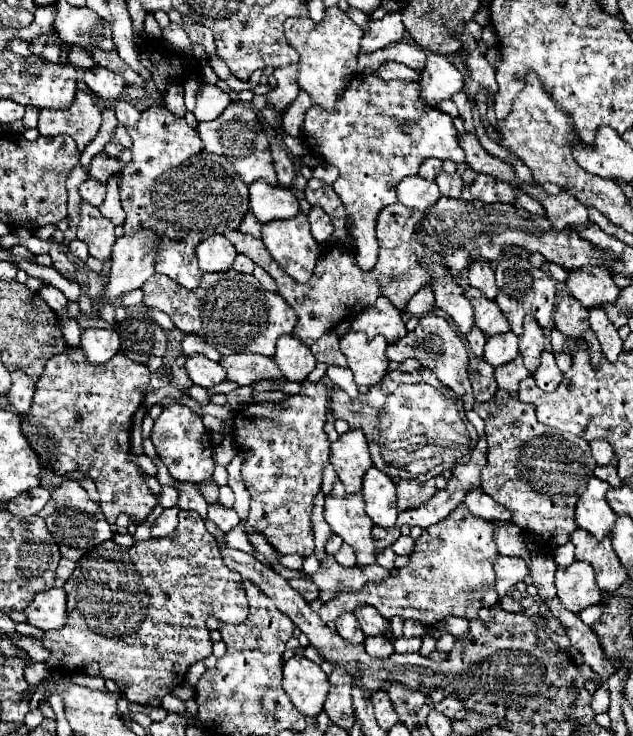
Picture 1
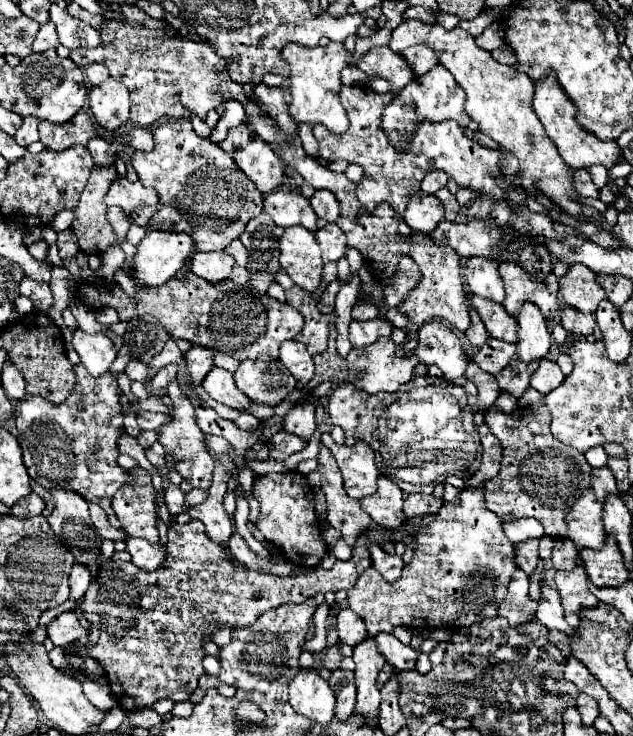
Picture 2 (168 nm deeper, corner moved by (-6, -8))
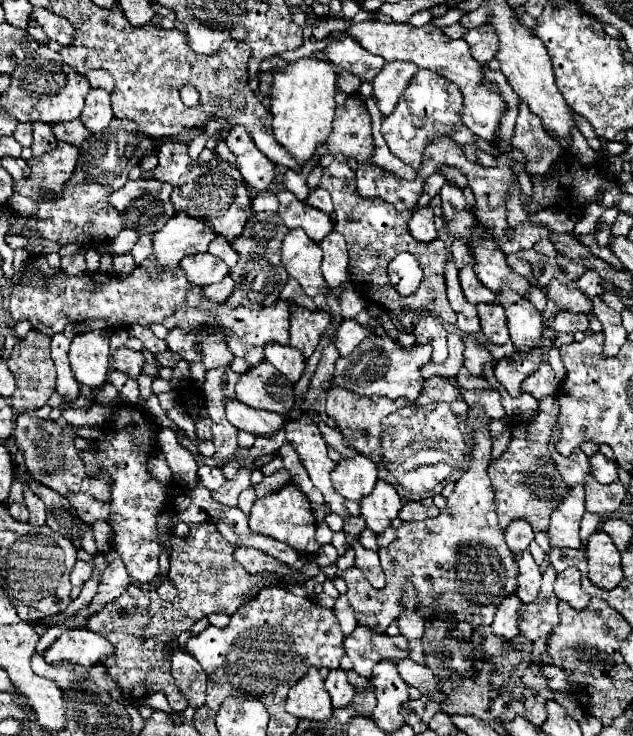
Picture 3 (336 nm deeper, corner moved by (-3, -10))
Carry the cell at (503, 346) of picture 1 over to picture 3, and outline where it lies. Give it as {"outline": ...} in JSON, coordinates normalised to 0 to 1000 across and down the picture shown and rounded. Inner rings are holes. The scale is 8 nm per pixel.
{"outline":[[[742,457],[733,459],[736,465],[736,476],[733,476],[733,497],[749,508],[749,511],[761,511],[765,500],[771,492],[777,492],[777,481],[752,462],[742,462]]]}

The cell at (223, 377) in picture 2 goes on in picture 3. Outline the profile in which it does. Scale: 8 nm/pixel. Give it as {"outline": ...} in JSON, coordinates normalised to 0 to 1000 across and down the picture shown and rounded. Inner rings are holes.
{"outline":[[[357,541],[357,568],[379,584],[398,587],[404,592],[430,592],[442,584],[449,565],[433,560],[417,560],[392,554],[373,541]]]}

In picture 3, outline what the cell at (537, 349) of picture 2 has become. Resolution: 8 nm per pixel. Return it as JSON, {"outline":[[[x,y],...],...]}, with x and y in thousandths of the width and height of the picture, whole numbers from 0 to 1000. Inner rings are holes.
{"outline":[[[796,391],[796,402],[787,408],[803,432],[806,462],[821,481],[834,481],[856,465],[856,429],[840,410],[825,405],[818,397]]]}

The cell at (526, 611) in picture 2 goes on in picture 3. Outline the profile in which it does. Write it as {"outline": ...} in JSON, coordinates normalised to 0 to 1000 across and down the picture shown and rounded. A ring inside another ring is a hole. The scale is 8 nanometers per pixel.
{"outline":[[[806,807],[793,821],[790,826],[784,829],[784,837],[780,837],[780,845],[777,845],[777,859],[799,867],[799,870],[809,870],[821,861],[818,856],[818,845],[821,845],[821,829],[825,829],[825,815],[815,810],[815,807]]]}

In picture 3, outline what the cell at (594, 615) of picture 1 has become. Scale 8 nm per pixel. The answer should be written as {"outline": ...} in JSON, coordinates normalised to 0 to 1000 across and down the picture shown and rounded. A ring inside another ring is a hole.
{"outline":[[[863,769],[850,815],[844,821],[828,821],[828,837],[821,837],[821,859],[834,870],[850,870],[853,864],[866,864],[878,853],[878,845],[885,842],[882,813],[874,800],[875,788],[878,788],[878,774],[872,769]]]}

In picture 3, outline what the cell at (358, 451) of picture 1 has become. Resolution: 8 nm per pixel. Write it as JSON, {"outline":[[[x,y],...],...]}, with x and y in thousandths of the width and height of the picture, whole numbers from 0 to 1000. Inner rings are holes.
{"outline":[[[575,617],[540,622],[524,641],[528,666],[547,679],[559,682],[569,682],[575,674],[581,674],[594,652],[594,630]]]}

